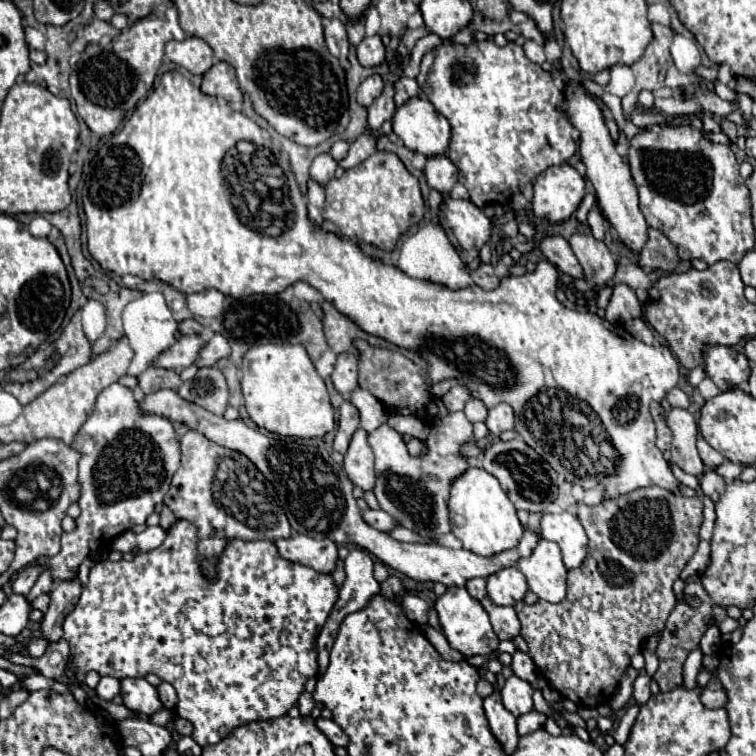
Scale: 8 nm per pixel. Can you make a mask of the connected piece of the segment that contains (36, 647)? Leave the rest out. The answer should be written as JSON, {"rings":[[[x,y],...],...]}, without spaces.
{"rings":[[[44,636],[32,638],[32,640],[30,640],[30,644],[28,644],[28,654],[30,654],[32,658],[40,658],[40,656],[44,654],[46,646],[48,646],[48,640],[46,640]]]}

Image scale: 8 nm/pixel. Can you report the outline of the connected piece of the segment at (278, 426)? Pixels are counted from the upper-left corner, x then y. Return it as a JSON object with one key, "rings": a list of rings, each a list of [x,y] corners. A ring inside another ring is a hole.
{"rings":[[[258,344],[250,348],[242,360],[242,392],[248,416],[268,432],[318,438],[336,428],[326,384],[302,344]]]}

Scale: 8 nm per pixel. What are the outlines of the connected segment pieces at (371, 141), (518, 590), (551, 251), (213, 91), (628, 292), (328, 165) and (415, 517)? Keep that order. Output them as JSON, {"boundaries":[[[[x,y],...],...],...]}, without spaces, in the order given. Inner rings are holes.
{"boundaries":[[[[358,136],[352,144],[350,144],[350,150],[346,154],[344,160],[340,160],[338,164],[348,170],[352,166],[358,166],[362,160],[370,157],[374,152],[376,152],[376,137],[374,136]]],[[[516,566],[502,568],[494,574],[490,574],[486,578],[486,582],[488,582],[488,586],[486,586],[488,596],[498,606],[514,606],[516,602],[524,600],[524,594],[528,590],[526,578]]],[[[544,236],[538,242],[538,250],[560,272],[570,274],[572,278],[582,278],[582,266],[578,264],[578,260],[576,260],[570,244],[562,236]]],[[[228,62],[214,64],[204,74],[204,80],[202,80],[202,86],[200,88],[202,88],[202,92],[206,92],[210,96],[222,96],[222,98],[226,98],[228,102],[230,100],[242,100],[244,98],[240,86],[238,86],[234,68]]],[[[616,284],[610,304],[606,308],[606,320],[610,320],[610,324],[624,324],[640,316],[642,316],[642,306],[634,290],[628,288],[626,284]]],[[[322,152],[322,154],[318,154],[318,156],[314,158],[312,168],[310,168],[310,176],[324,186],[328,180],[334,178],[336,168],[338,168],[338,164],[336,164],[336,160],[330,156],[330,152]]],[[[452,412],[444,420],[432,424],[430,434],[426,438],[426,452],[418,456],[410,456],[406,442],[400,432],[382,424],[370,436],[370,446],[376,456],[376,484],[374,494],[384,512],[388,512],[400,526],[430,538],[440,540],[450,532],[450,516],[448,516],[448,492],[450,484],[456,476],[460,476],[468,468],[468,456],[460,452],[462,444],[478,444],[474,440],[472,422],[464,416],[464,412]]]]}

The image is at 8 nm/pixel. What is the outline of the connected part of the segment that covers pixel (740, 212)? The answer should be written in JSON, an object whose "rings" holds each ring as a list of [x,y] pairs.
{"rings":[[[684,118],[680,126],[648,126],[644,132],[636,134],[630,140],[628,164],[640,194],[640,210],[648,226],[662,230],[662,222],[652,214],[650,204],[656,196],[666,200],[666,206],[674,210],[678,216],[676,226],[666,236],[678,248],[682,260],[700,258],[706,264],[716,264],[720,260],[740,262],[742,256],[754,246],[754,228],[752,228],[752,214],[750,214],[750,196],[744,178],[738,172],[738,160],[730,150],[730,146],[714,144],[702,138],[702,134],[690,128],[688,122],[690,120]]]}

